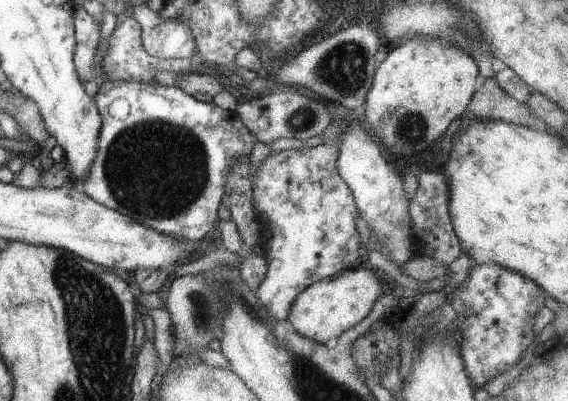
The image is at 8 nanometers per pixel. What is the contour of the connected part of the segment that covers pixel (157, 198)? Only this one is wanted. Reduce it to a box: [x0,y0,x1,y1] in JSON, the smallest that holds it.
[81,77,254,244]

